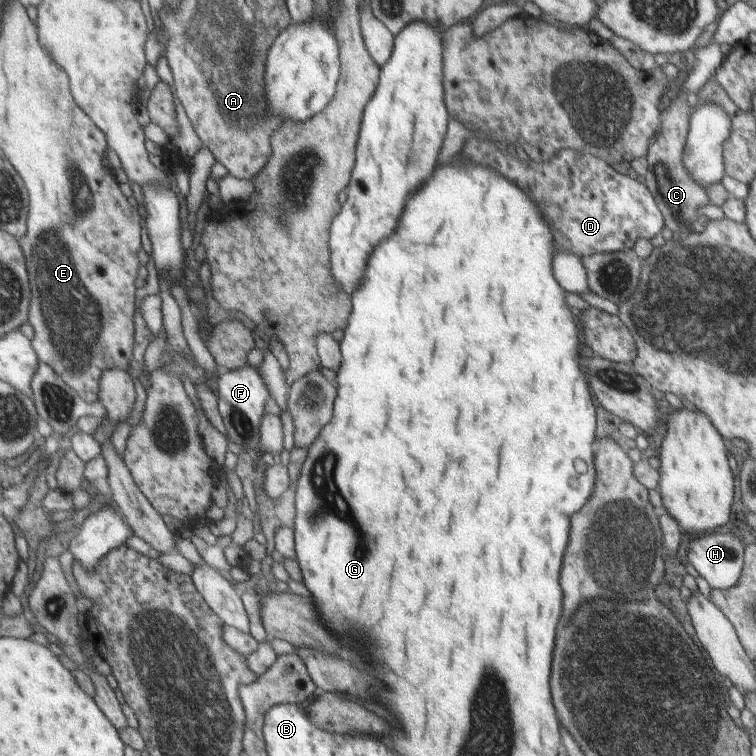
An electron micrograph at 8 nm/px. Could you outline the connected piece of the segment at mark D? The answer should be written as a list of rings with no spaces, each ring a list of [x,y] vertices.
[[[477,138],[465,140],[463,154],[475,164],[491,166],[497,174],[515,178],[515,182],[535,198],[535,206],[547,214],[547,222],[551,222],[551,230],[555,230],[555,252],[569,250],[580,258],[621,252],[632,248],[638,238],[653,238],[664,226],[663,218],[644,184],[618,174],[597,156],[563,150],[563,154],[555,154],[547,162],[525,160],[525,168],[523,160],[515,154],[497,150],[491,142]]]

